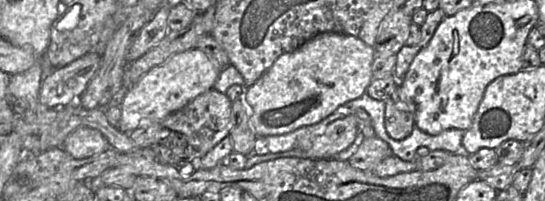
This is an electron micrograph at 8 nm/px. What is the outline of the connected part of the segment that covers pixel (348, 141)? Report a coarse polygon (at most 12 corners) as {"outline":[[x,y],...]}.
{"outline":[[354,114],[311,142],[310,158],[332,159],[356,139]]}

